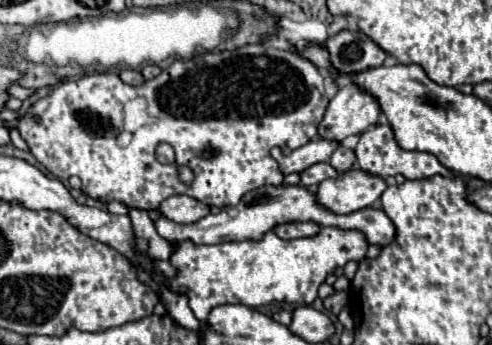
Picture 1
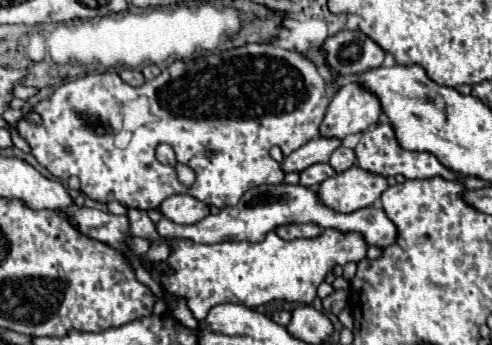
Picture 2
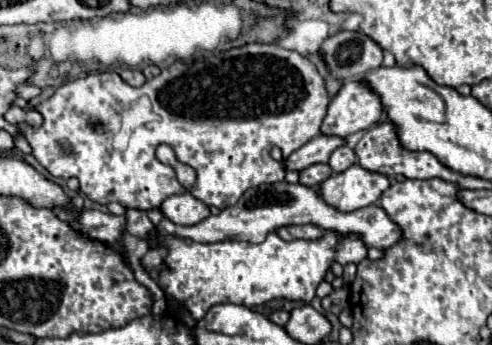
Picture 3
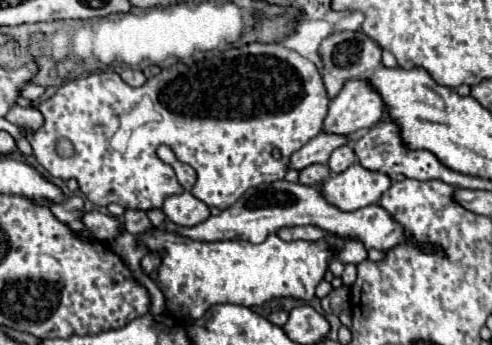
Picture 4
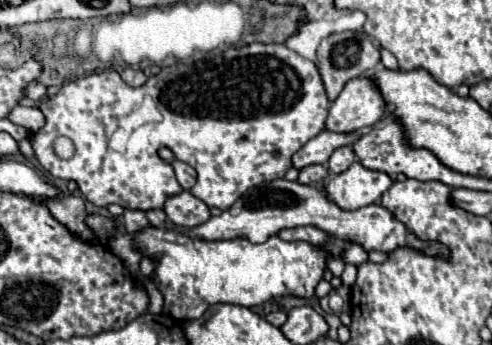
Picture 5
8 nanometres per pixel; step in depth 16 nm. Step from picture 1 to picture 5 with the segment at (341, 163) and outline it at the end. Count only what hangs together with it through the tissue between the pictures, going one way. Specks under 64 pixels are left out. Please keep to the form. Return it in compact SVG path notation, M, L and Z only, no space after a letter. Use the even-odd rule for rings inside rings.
M342 146L342 148L334 150L334 154L328 160L330 176L336 176L336 174L348 170L354 162L356 162L356 154L354 154L354 150L350 146Z

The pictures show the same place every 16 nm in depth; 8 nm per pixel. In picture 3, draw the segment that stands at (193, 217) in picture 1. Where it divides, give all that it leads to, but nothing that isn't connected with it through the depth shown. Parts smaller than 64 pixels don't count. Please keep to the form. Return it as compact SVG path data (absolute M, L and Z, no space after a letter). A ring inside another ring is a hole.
M176 194L176 196L166 198L160 210L168 220L172 220L174 224L182 224L182 226L198 224L200 220L210 216L210 208L190 194Z

